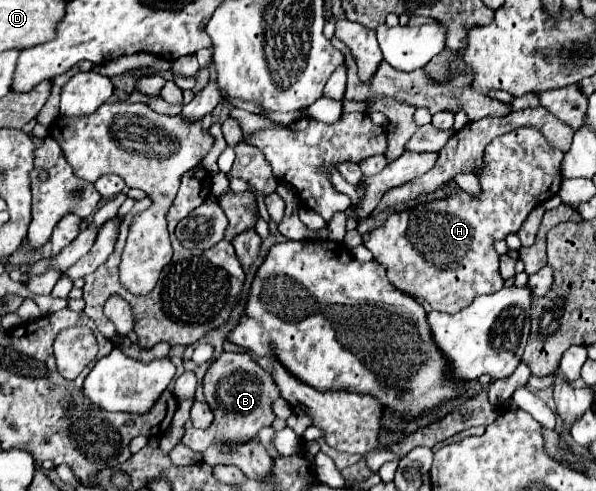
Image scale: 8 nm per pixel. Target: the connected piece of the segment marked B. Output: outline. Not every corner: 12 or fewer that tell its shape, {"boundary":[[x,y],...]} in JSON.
{"boundary":[[222,353],[204,375],[208,429],[192,451],[250,443],[276,419],[278,385],[250,353]]}

